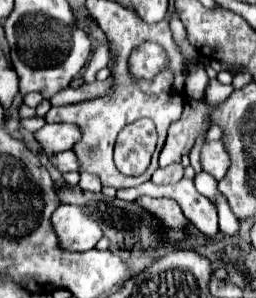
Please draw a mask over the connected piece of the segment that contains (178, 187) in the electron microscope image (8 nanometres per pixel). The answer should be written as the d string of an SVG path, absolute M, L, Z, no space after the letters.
M182 177L178 183L170 185L166 191L168 197L178 201L186 219L204 235L213 237L218 231L218 216L215 206L194 187L194 179Z

